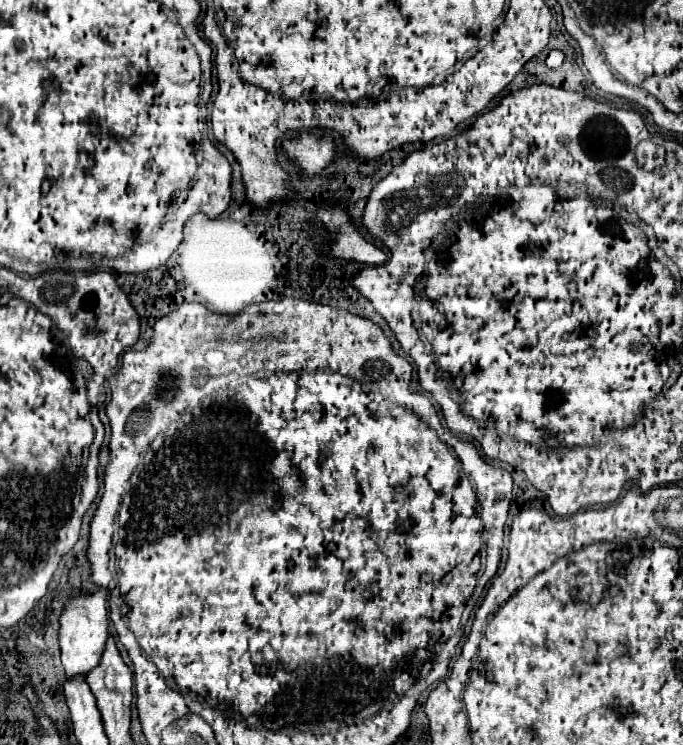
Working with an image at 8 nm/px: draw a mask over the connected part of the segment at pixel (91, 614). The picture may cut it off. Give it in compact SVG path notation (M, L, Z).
M98 590L94 594L78 594L72 596L66 604L66 610L60 618L60 650L62 650L62 664L66 668L66 678L88 676L98 664L104 654L106 638L108 638L108 616L106 616L106 592Z

